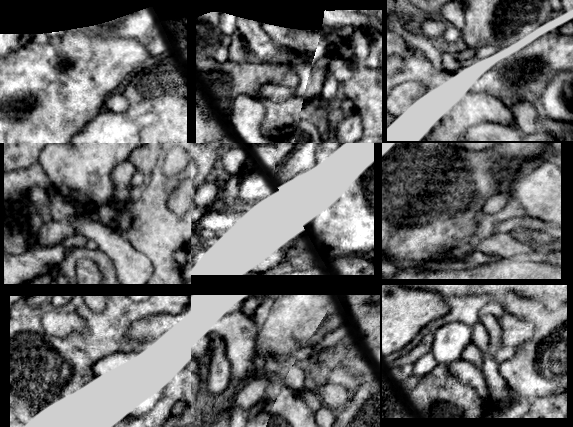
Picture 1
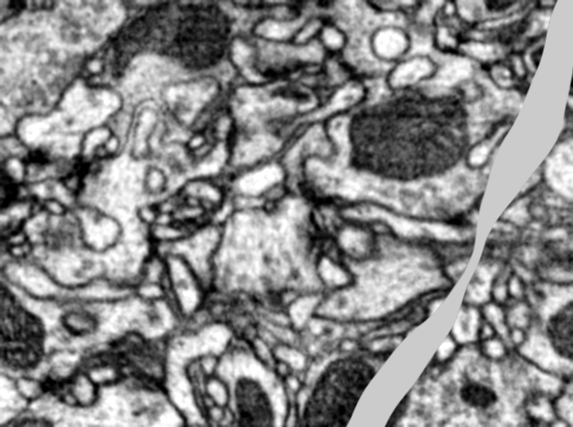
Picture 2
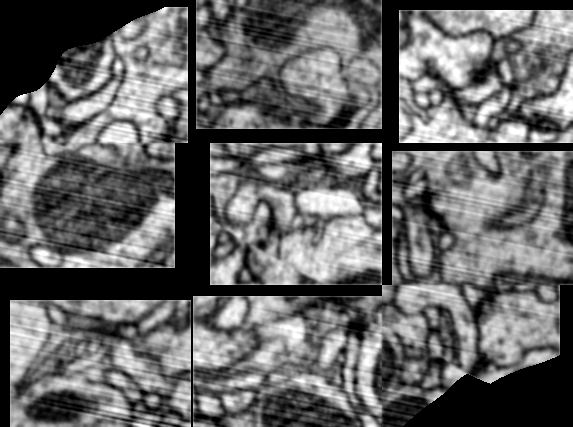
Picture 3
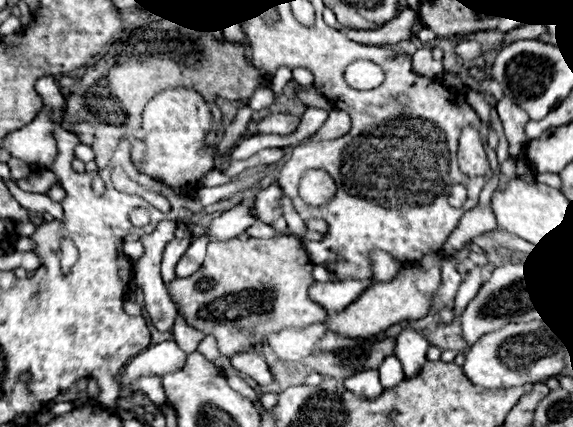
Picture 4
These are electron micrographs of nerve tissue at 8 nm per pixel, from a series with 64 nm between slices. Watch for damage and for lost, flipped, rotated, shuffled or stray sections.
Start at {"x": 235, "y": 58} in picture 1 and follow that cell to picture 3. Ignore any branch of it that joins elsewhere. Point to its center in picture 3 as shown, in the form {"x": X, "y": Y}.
{"x": 220, "y": 9}

